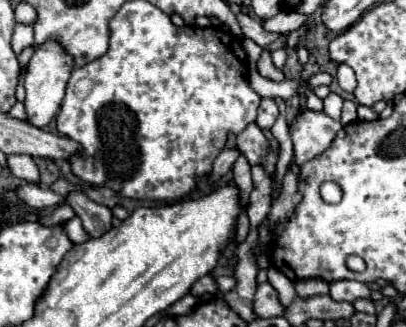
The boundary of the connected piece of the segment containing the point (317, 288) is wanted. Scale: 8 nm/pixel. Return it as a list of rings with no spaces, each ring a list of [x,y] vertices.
[[[307,279],[307,281],[297,281],[295,283],[297,295],[307,299],[307,297],[315,297],[315,295],[327,295],[329,293],[329,285],[327,281],[321,279]]]

